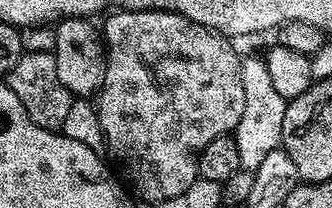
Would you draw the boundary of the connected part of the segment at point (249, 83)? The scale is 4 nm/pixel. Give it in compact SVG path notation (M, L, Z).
M259 56L241 57L240 82L244 86L244 114L240 114L240 122L233 130L236 147L240 150L240 162L243 168L258 168L264 157L272 154L282 142L284 112L287 100L275 89L265 59Z

